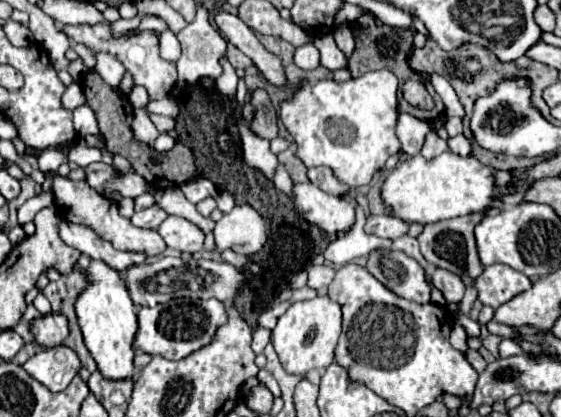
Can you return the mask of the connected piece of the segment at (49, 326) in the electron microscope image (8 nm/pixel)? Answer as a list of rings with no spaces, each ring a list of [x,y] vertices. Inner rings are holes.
[[[46,314],[40,320],[34,320],[32,332],[36,336],[36,340],[44,346],[44,348],[52,348],[52,346],[60,346],[64,344],[64,338],[68,334],[68,320],[64,316],[54,316],[54,314]]]

